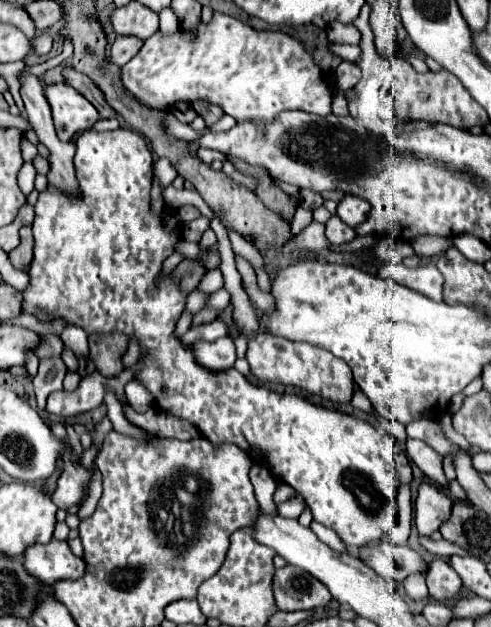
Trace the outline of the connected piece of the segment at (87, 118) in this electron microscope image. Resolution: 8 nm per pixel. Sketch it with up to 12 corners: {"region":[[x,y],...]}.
{"region":[[67,83],[45,85],[59,141],[91,129],[97,109]]}

